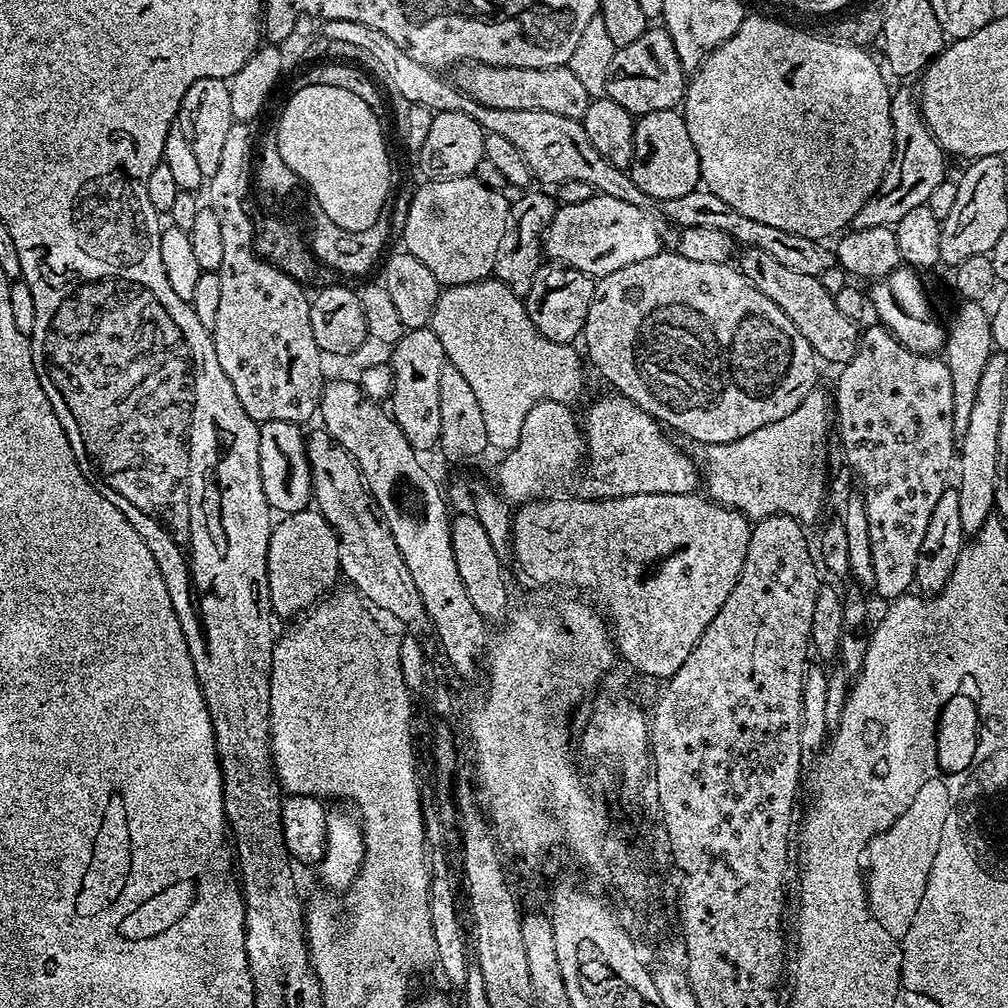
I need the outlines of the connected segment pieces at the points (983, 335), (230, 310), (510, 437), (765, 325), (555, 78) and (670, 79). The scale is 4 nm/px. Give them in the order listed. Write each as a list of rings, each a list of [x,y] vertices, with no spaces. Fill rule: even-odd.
[[[965,300],[959,305],[952,325],[947,325],[947,343],[942,349],[943,359],[950,370],[950,383],[954,385],[954,426],[957,433],[966,430],[966,422],[970,422],[970,410],[974,406],[974,394],[978,394],[978,382],[982,379],[982,370],[986,370],[986,362],[992,357],[992,317],[980,302]]]
[[[233,122],[230,126],[229,134],[226,138],[226,143],[224,146],[224,149],[222,150],[222,162],[220,165],[218,165],[218,171],[213,174],[213,176],[207,181],[206,184],[206,193],[208,192],[208,200],[207,203],[212,207],[214,210],[214,214],[218,214],[218,222],[220,223],[221,229],[222,229],[222,247],[223,247],[223,253],[222,253],[222,266],[220,267],[220,281],[222,282],[222,295],[220,297],[220,301],[218,302],[218,318],[214,322],[214,326],[212,329],[210,329],[212,333],[212,341],[214,342],[214,350],[218,354],[218,366],[222,366],[222,370],[226,374],[226,378],[230,378],[230,386],[234,386],[234,394],[238,394],[238,402],[242,402],[242,410],[246,410],[246,414],[250,414],[250,418],[257,422],[267,422],[269,420],[277,420],[278,422],[290,422],[291,424],[299,424],[303,425],[305,423],[304,420],[308,420],[317,415],[318,409],[320,407],[320,393],[322,391],[322,379],[320,380],[320,359],[322,359],[322,353],[320,351],[320,347],[317,346],[317,344],[314,342],[314,330],[310,330],[310,296],[309,293],[302,287],[299,282],[296,280],[291,280],[289,276],[287,276],[282,270],[278,270],[276,267],[274,267],[273,264],[268,264],[266,261],[261,260],[259,256],[256,254],[256,249],[252,247],[252,216],[250,215],[250,211],[248,212],[248,208],[246,205],[244,205],[244,199],[248,196],[248,184],[250,188],[250,181],[253,179],[254,176],[254,148],[252,152],[252,132],[247,123],[244,122]]]
[[[489,278],[445,287],[440,293],[430,327],[442,343],[445,359],[456,366],[473,389],[482,410],[491,449],[509,452],[516,448],[526,415],[534,406],[548,400],[572,404],[584,390],[584,360],[576,346],[554,343],[541,334],[528,314],[525,301],[500,280]]]
[[[662,250],[654,258],[631,263],[622,270],[601,277],[597,281],[595,296],[587,312],[582,340],[586,342],[587,359],[592,360],[595,368],[615,387],[613,389],[617,393],[630,398],[661,425],[688,432],[687,439],[698,444],[729,444],[738,438],[746,438],[746,434],[754,434],[754,430],[770,422],[778,422],[778,418],[786,418],[786,414],[798,410],[798,406],[817,387],[818,357],[813,352],[810,342],[806,342],[806,338],[798,334],[798,326],[794,326],[794,322],[790,322],[790,318],[786,318],[786,314],[782,314],[782,310],[778,310],[778,306],[774,306],[774,302],[770,302],[766,294],[757,290],[729,263],[695,262],[672,250]]]
[[[489,64],[459,69],[458,87],[470,99],[498,110],[549,111],[563,118],[583,121],[590,103],[585,87],[571,68],[499,68]]]
[[[652,26],[630,46],[616,49],[615,63],[609,68],[606,96],[607,99],[618,102],[618,106],[622,106],[622,110],[626,110],[632,117],[639,118],[658,110],[679,109],[684,102],[685,87],[686,73],[682,62],[676,58],[676,51],[667,32],[663,27]]]

